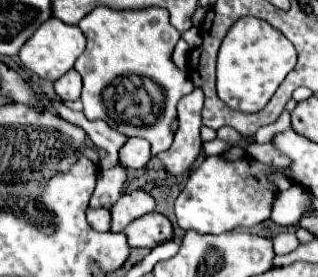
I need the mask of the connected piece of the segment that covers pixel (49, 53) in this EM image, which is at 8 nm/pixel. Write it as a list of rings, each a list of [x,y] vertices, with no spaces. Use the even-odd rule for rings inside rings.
[[[50,18],[32,34],[32,38],[28,40],[28,44],[24,44],[18,56],[28,70],[32,70],[44,80],[54,82],[60,76],[64,76],[70,68],[74,68],[74,62],[84,52],[84,48],[86,48],[86,38],[78,26],[68,26],[58,18]]]

